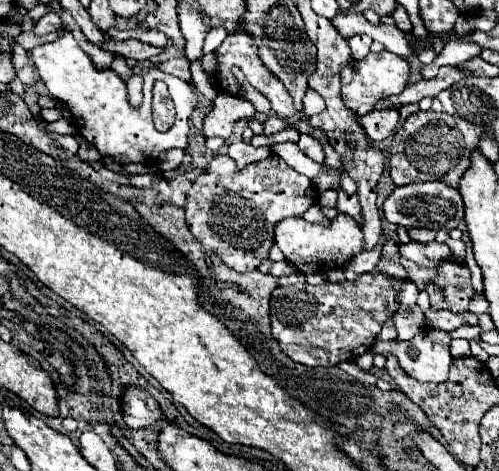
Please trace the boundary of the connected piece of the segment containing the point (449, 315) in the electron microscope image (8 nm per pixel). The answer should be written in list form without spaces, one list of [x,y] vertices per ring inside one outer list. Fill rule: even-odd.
[[[428,309],[426,311],[426,327],[434,327],[434,329],[442,329],[442,331],[454,331],[462,325],[477,325],[478,315],[466,311],[462,315],[458,313],[452,313],[452,311],[434,311],[434,309]]]

